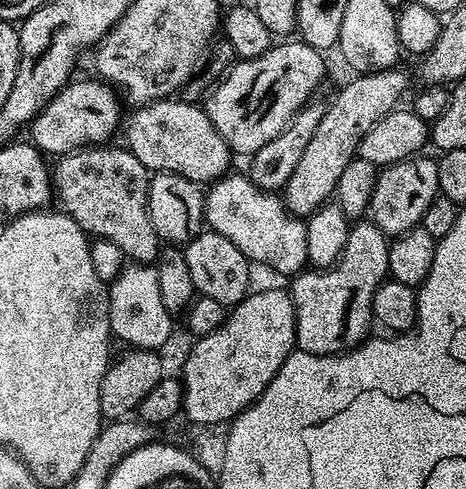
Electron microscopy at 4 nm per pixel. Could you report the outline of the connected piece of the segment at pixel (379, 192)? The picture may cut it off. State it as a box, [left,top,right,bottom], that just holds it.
[369,154,440,238]

